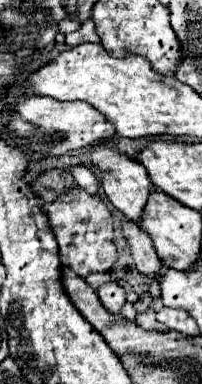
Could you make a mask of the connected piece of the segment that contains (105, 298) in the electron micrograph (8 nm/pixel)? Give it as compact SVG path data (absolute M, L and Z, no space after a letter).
M110 282L110 284L100 286L98 296L110 314L122 314L122 306L126 304L126 292L120 284Z

